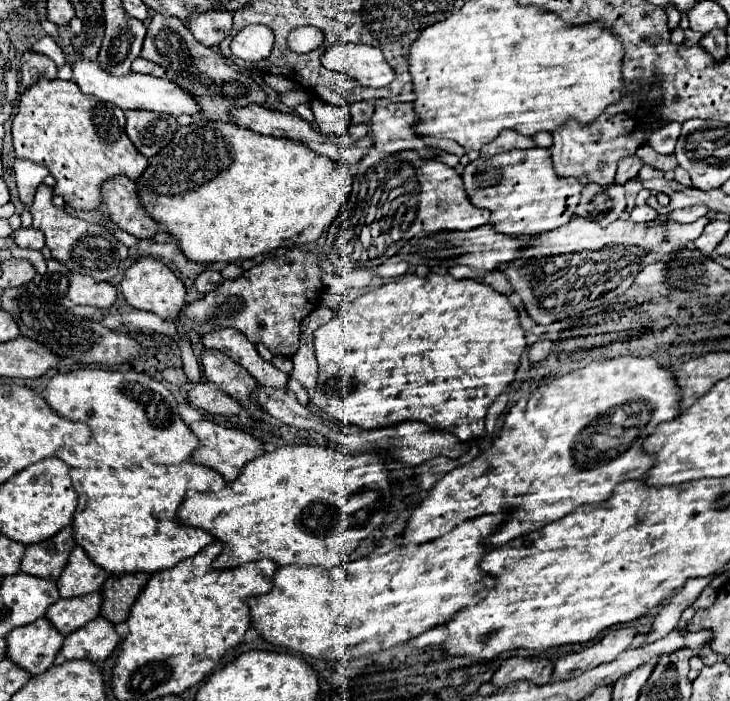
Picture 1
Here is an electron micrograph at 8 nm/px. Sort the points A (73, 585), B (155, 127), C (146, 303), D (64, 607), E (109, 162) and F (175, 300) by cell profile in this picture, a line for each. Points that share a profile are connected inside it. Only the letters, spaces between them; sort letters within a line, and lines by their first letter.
A
B
C F
D
E

